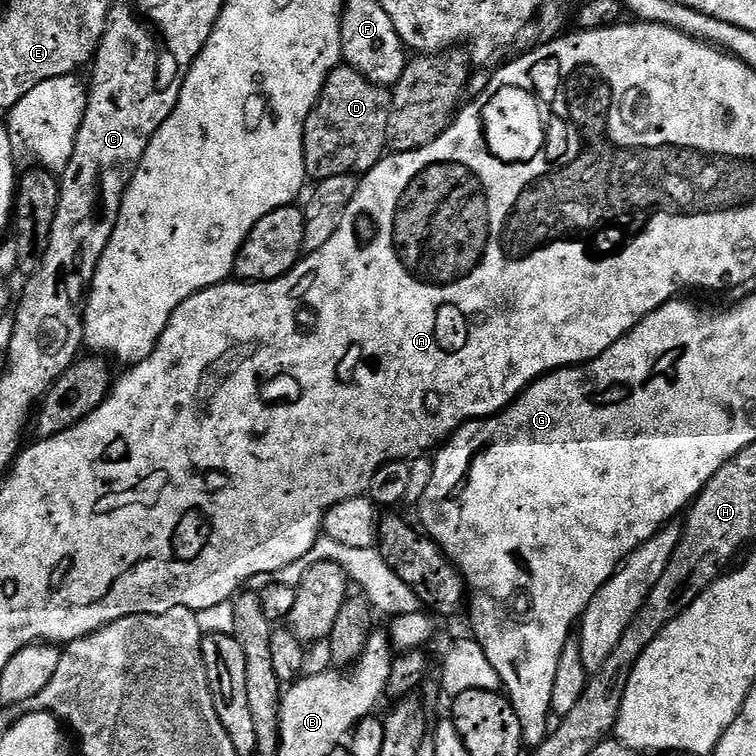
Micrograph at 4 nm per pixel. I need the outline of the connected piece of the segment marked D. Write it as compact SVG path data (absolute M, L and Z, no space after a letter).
M337 66L329 72L316 106L304 123L304 171L319 182L339 175L356 176L369 172L385 155L388 143L388 119L394 107L394 96L387 87L372 83L349 66Z

